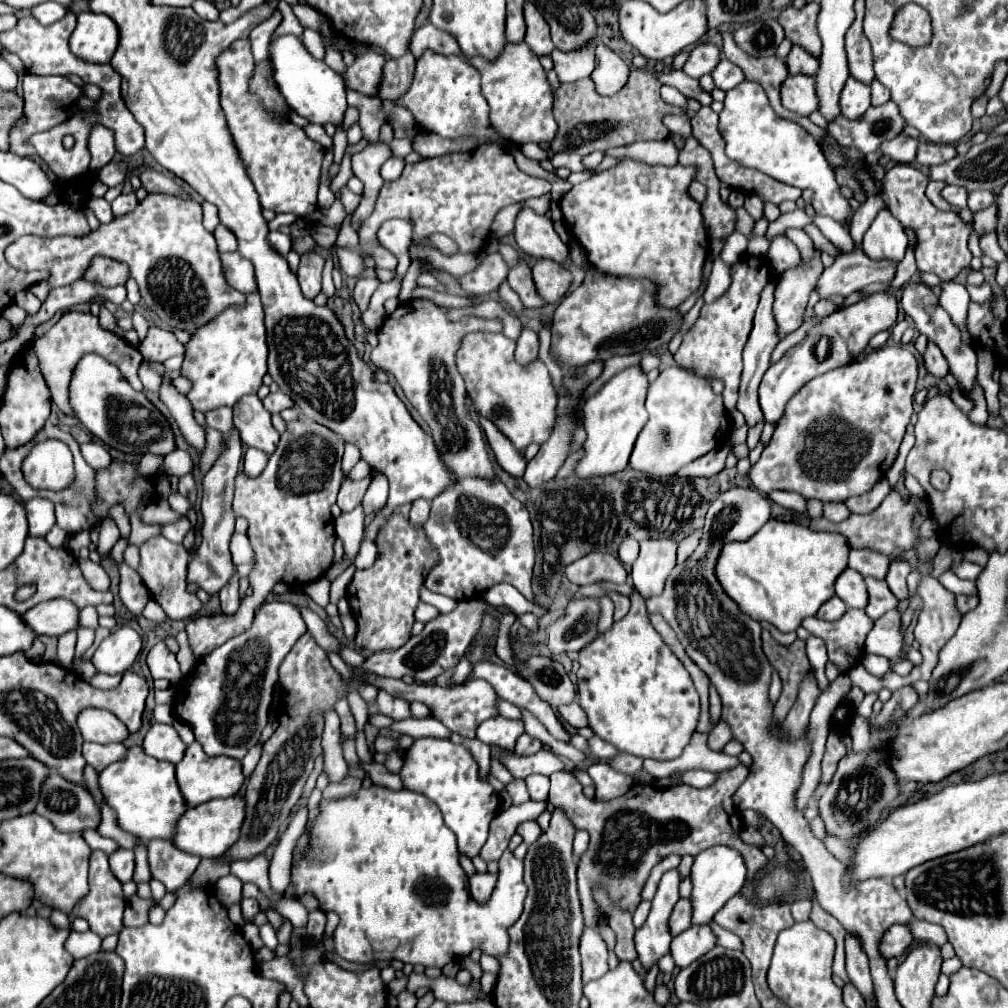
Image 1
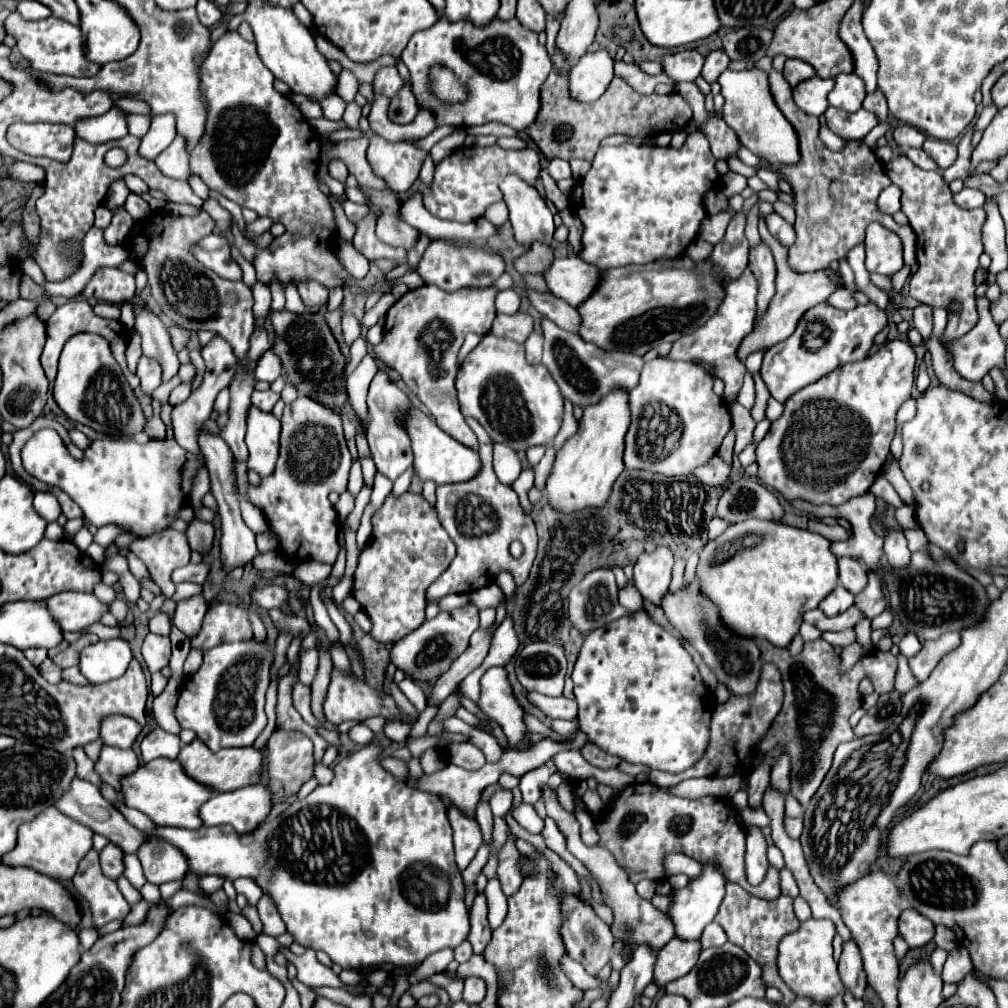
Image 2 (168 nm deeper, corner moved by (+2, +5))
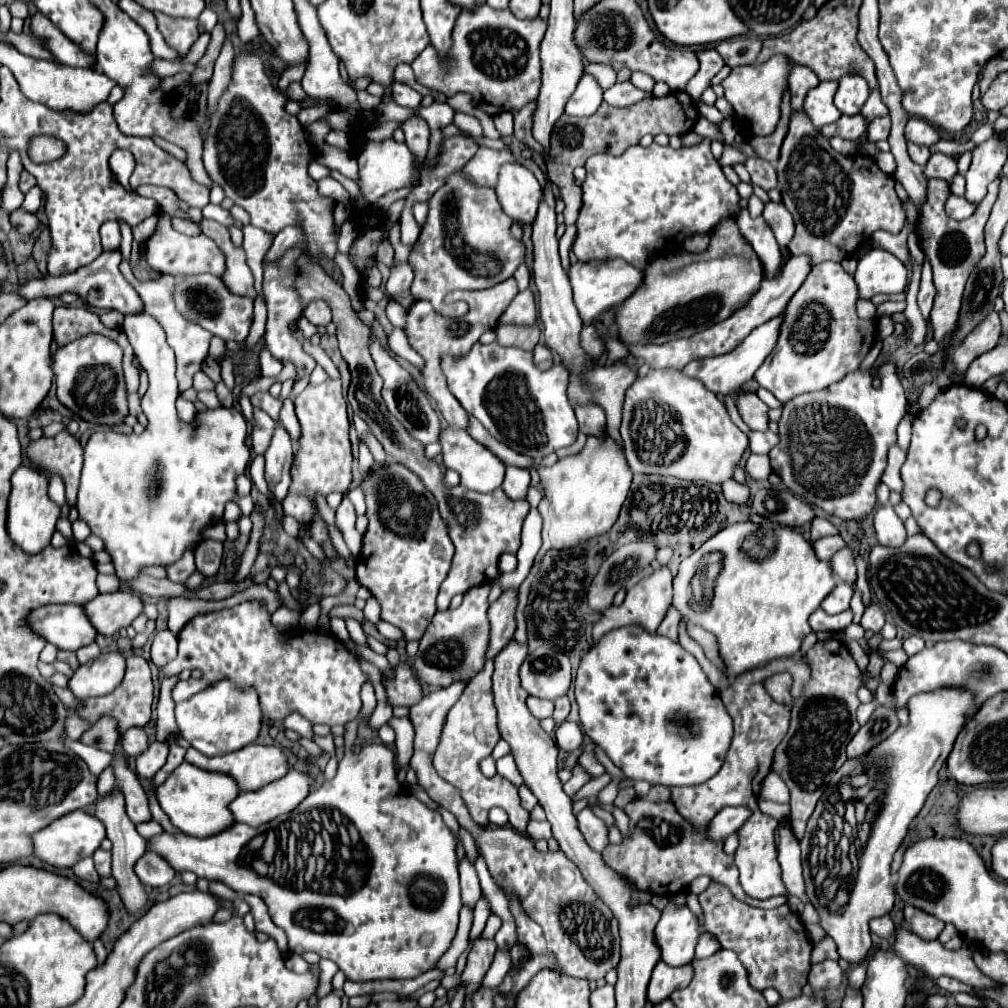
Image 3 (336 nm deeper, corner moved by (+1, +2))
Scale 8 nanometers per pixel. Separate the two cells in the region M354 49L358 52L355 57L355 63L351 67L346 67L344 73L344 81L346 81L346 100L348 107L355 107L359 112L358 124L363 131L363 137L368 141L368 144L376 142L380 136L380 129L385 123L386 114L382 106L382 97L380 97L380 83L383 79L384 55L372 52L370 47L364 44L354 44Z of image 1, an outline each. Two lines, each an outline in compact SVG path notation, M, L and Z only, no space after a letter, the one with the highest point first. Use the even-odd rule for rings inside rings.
M364 44L352 45L358 55L355 57L355 63L351 67L346 67L344 73L346 85L371 97L380 97L385 56L372 52L370 47Z
M346 85L348 107L355 107L358 110L358 124L361 126L363 137L368 141L368 144L379 139L381 126L387 121L381 104L382 99L382 97L363 94Z

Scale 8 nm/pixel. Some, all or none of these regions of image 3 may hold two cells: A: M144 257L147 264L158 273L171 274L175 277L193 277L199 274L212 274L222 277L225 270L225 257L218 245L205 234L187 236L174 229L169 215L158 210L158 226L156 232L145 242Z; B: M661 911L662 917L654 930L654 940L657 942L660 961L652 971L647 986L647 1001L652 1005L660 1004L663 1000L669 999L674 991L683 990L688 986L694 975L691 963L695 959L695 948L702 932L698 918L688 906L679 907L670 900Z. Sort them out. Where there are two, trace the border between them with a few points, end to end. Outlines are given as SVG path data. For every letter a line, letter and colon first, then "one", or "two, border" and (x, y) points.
A: one
B: two, border (660, 961), (662, 960), (670, 966), (690, 965)

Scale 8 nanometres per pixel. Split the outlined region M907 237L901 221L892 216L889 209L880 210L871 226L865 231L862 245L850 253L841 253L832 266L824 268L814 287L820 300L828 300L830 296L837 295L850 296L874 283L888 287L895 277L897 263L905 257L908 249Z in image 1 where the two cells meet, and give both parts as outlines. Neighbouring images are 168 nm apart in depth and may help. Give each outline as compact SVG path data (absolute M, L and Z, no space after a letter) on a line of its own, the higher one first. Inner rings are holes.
M889 209L880 210L865 231L862 252L873 261L892 260L899 263L908 249L908 239L901 221Z
M857 247L850 253L841 253L832 266L824 268L814 290L820 300L828 300L830 296L850 296L874 283L888 287L895 277L896 268L896 262L873 261Z

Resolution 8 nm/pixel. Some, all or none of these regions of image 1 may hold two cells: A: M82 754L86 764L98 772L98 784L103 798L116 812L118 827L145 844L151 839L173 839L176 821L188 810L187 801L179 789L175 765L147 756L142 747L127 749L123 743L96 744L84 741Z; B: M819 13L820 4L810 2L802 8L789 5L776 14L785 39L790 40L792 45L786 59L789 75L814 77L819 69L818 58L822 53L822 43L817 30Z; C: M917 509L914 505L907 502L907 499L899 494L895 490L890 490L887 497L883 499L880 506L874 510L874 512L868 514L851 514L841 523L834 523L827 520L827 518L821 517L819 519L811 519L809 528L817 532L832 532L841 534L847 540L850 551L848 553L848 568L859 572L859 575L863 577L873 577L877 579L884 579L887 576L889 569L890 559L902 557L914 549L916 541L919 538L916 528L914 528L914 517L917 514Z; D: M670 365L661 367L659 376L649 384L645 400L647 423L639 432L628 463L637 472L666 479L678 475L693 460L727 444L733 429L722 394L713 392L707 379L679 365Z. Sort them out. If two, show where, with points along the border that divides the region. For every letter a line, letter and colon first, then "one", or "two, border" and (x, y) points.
A: two, border (128, 749), (120, 760), (108, 764), (99, 773)
B: two, border (792, 45), (802, 47), (817, 59)
C: two, border (850, 549), (869, 548), (880, 551), (889, 559)
D: one

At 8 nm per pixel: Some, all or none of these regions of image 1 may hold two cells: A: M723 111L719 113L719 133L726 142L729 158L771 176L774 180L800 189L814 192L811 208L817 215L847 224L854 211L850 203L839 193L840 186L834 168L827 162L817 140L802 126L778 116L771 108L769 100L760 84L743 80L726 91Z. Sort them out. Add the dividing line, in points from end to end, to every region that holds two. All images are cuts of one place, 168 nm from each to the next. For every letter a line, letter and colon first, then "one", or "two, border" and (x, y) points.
A: one

